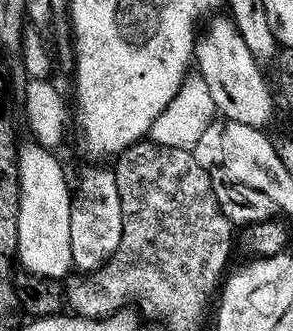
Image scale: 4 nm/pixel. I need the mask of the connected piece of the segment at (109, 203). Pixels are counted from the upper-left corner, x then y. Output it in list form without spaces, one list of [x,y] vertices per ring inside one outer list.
[[[91,169],[76,186],[70,209],[70,247],[72,266],[81,273],[95,272],[112,255],[124,234],[119,177],[113,170]]]

